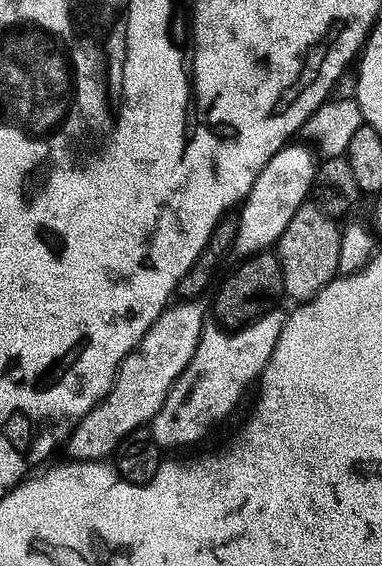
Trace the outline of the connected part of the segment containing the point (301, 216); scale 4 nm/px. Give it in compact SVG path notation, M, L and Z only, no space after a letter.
M317 204L304 205L300 208L300 212L296 212L292 224L288 224L288 232L284 232L276 247L282 265L281 289L286 290L288 297L295 298L295 303L312 301L316 296L320 296L320 292L324 292L324 288L328 288L330 282L339 277L342 234L343 227Z

